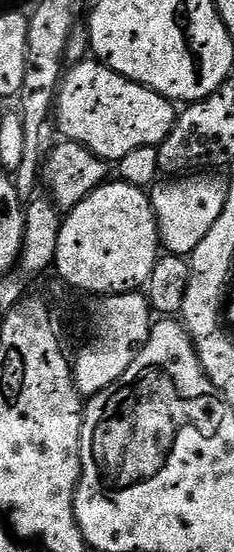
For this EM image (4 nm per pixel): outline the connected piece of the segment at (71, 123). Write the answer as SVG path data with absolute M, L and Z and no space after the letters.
M86 58L64 73L57 89L55 128L57 124L64 139L87 146L100 160L120 162L131 150L162 144L175 126L177 113L174 101L120 76L96 59Z

